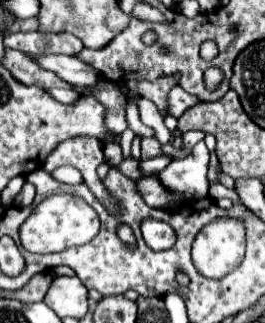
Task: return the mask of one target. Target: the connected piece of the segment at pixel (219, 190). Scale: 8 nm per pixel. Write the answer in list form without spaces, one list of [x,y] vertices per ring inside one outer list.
[[[211,182],[211,184],[209,184],[209,196],[211,196],[211,198],[227,196],[227,198],[231,198],[233,202],[239,202],[239,200],[237,200],[237,194],[235,194],[231,188],[227,188],[227,186],[219,184],[219,182]]]

